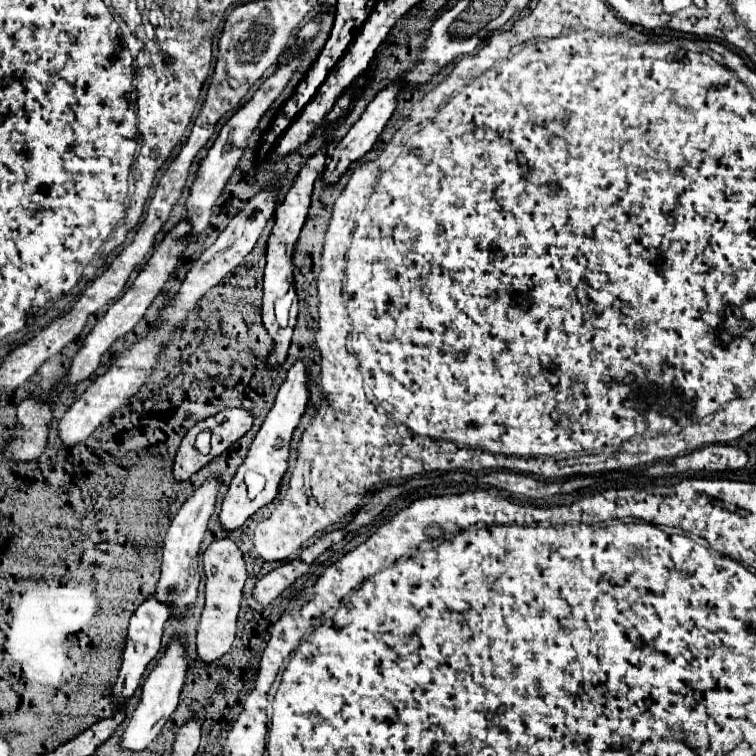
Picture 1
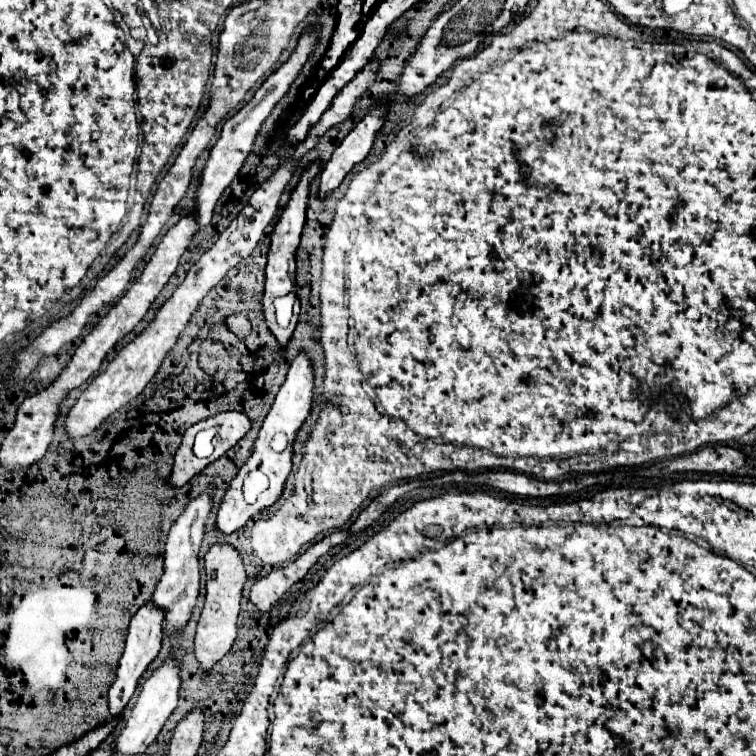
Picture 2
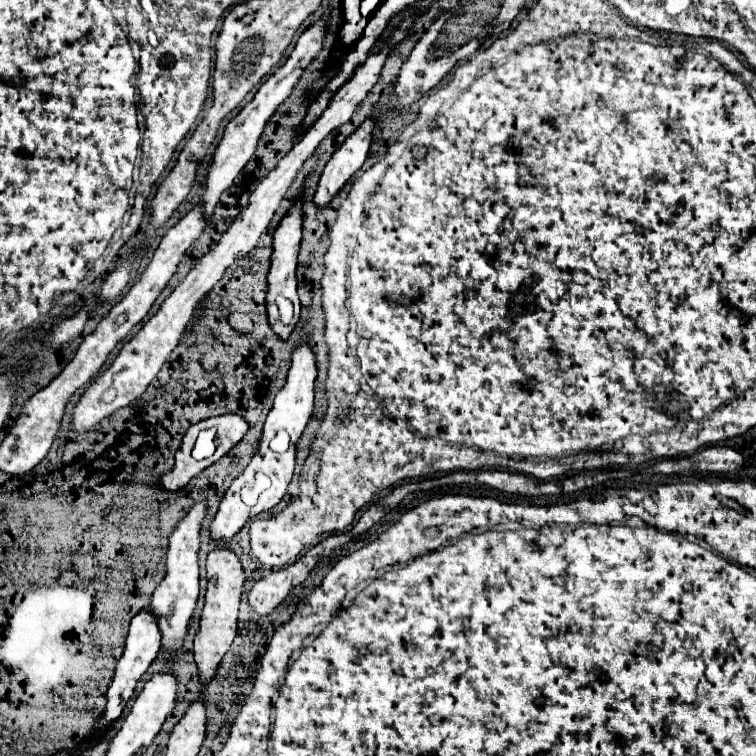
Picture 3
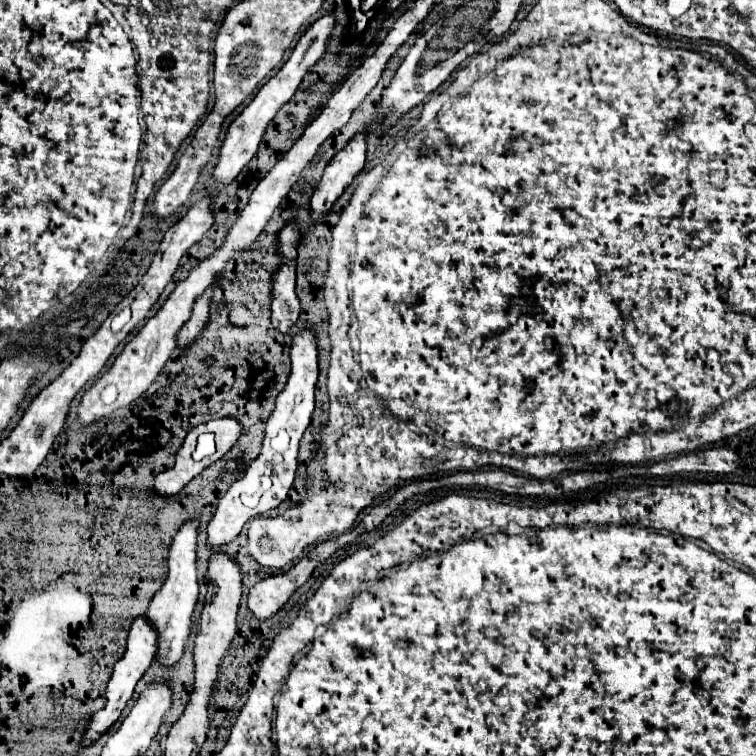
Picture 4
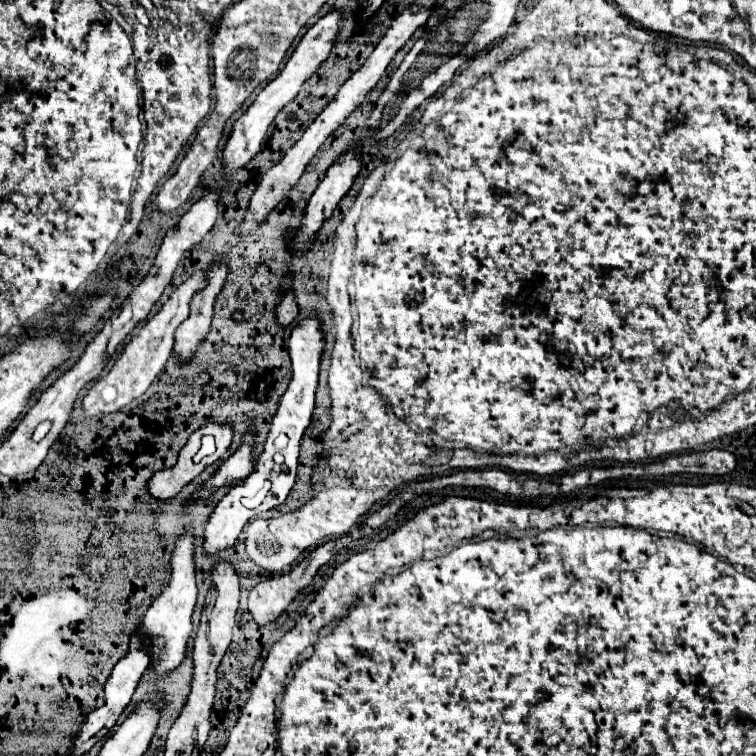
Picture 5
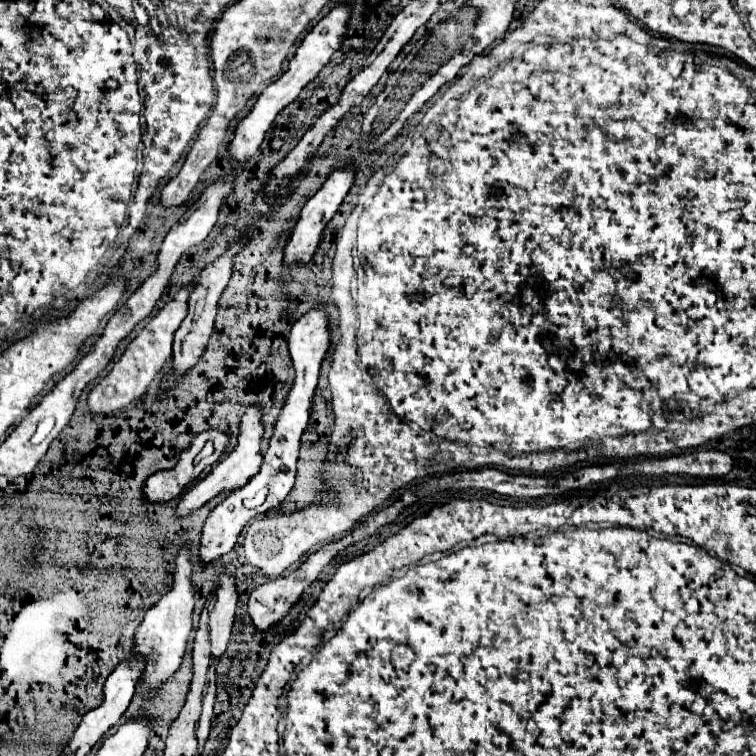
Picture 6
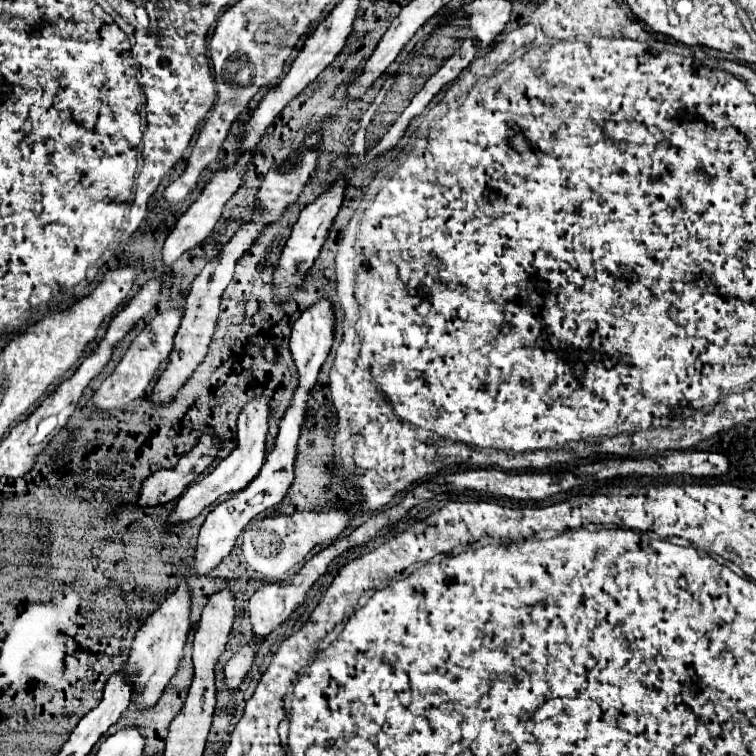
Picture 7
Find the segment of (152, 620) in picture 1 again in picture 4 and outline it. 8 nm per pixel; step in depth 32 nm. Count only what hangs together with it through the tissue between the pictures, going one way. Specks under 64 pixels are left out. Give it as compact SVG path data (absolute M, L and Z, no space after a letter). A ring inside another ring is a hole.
M138 616L138 618L134 618L132 628L130 628L130 634L128 634L128 646L126 646L126 652L124 652L124 656L116 662L114 672L112 672L112 678L110 678L108 688L106 688L106 706L104 706L102 710L98 710L98 712L92 716L90 726L86 728L84 740L80 742L82 746L90 746L90 744L94 744L104 732L108 732L108 730L114 726L114 722L120 718L124 706L126 706L128 700L132 698L136 682L142 678L142 674L146 672L146 668L148 668L148 666L152 664L152 660L156 658L156 650L158 650L156 628L154 628L152 624L148 624L146 616Z

